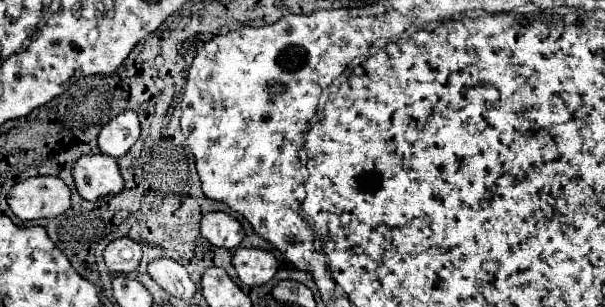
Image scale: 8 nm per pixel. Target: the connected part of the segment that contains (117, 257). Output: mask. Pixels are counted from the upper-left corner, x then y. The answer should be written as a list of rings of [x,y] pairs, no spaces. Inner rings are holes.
[[[129,237],[115,239],[103,251],[105,265],[111,273],[131,273],[141,261],[141,247]]]

